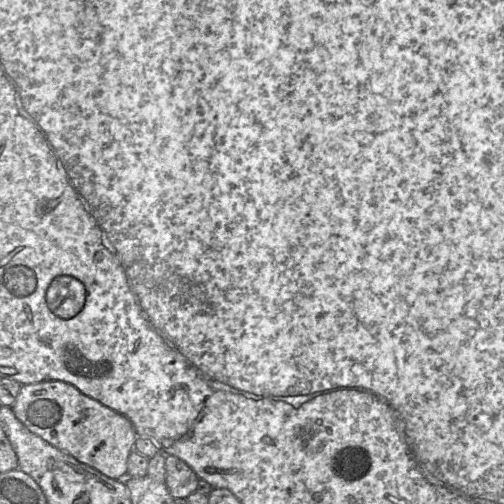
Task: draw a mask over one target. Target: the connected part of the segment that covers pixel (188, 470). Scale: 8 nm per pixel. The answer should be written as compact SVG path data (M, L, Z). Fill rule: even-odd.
M166 455L165 469L165 484L174 499L187 498L197 490L199 477L187 463L177 456Z

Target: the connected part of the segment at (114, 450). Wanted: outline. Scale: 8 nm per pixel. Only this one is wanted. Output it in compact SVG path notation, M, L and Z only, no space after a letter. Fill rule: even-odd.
M63 381L22 385L12 409L32 433L78 461L114 480L123 480L127 476L128 458L138 436L133 424L124 415L83 394L73 385Z

